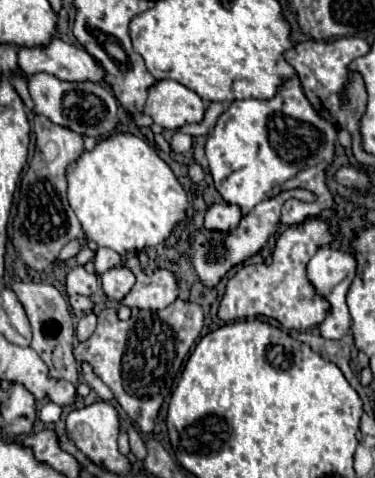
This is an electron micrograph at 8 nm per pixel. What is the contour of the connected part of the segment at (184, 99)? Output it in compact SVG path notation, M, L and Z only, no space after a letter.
M164 79L148 89L142 115L152 117L152 121L164 129L176 131L182 125L200 123L204 119L204 103L194 91L178 81Z

